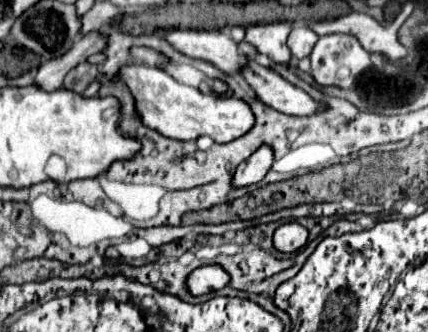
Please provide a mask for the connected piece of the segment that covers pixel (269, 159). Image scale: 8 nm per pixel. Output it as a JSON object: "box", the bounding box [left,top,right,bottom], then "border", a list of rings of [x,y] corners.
{"box":[233,146,273,186],"border":[[[259,146],[251,158],[239,164],[235,176],[233,176],[233,186],[251,186],[263,180],[263,176],[271,170],[273,166],[273,148],[271,146]]]}

